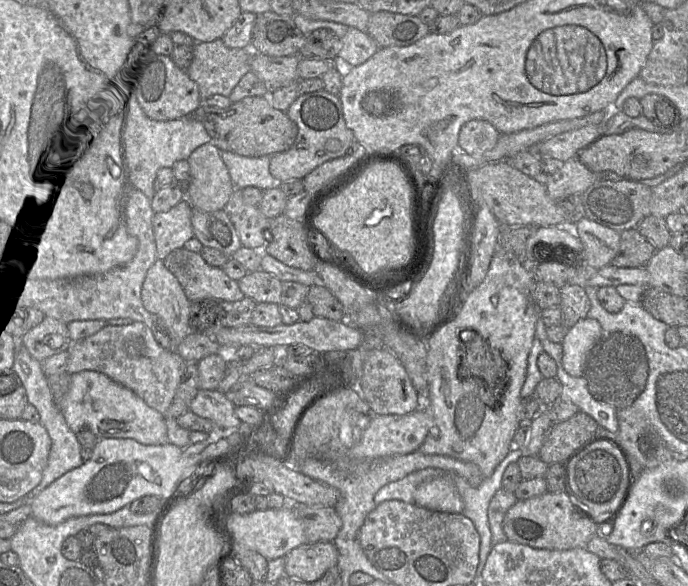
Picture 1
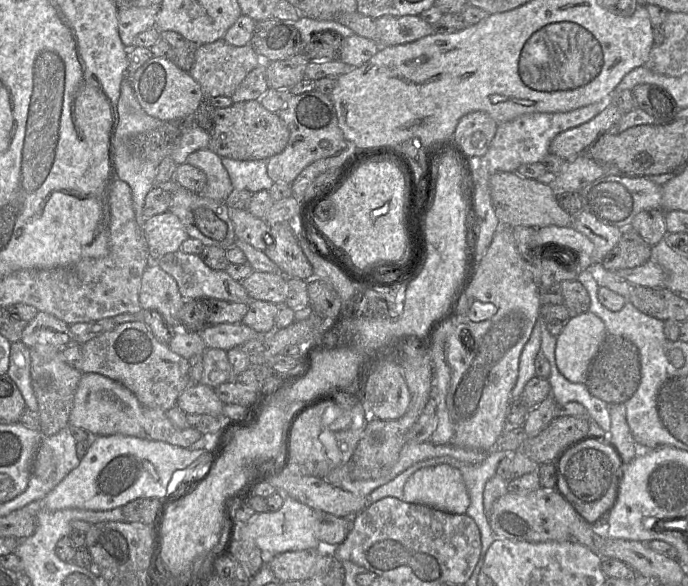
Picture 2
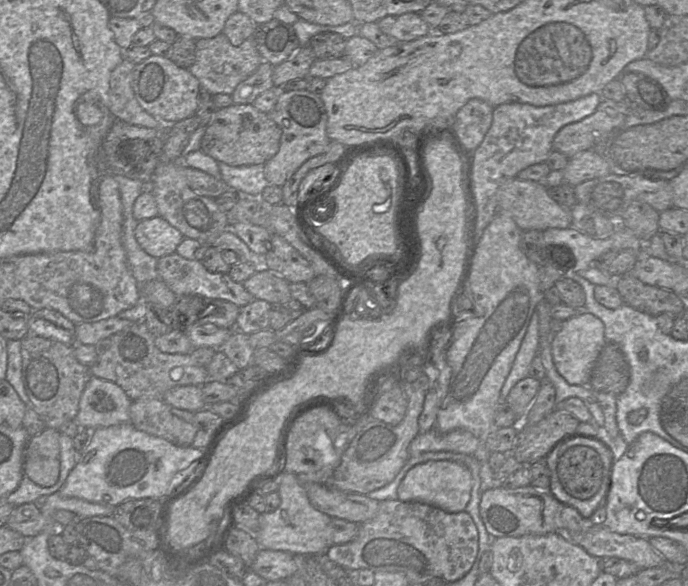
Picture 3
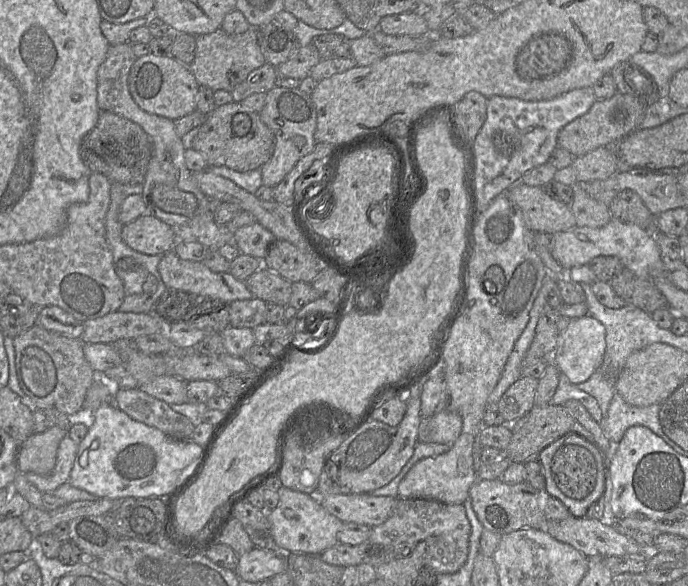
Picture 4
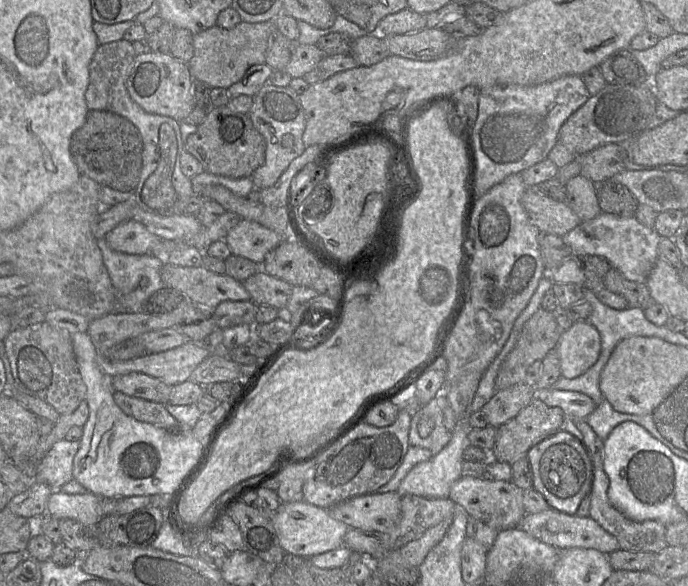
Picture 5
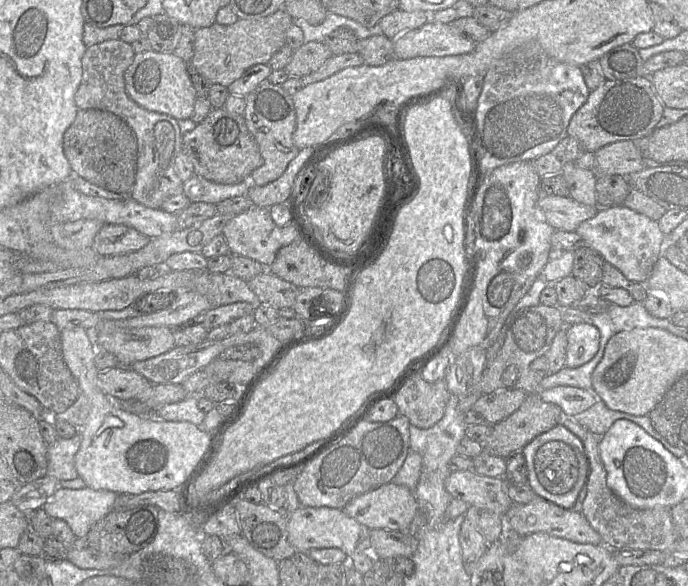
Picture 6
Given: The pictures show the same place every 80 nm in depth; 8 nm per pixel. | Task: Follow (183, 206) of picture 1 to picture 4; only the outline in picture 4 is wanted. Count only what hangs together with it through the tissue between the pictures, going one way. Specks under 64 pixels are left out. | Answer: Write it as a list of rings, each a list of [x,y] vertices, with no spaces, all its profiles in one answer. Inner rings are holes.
[[[150,214],[125,224],[121,236],[130,248],[146,255],[164,255],[177,242],[172,227]]]

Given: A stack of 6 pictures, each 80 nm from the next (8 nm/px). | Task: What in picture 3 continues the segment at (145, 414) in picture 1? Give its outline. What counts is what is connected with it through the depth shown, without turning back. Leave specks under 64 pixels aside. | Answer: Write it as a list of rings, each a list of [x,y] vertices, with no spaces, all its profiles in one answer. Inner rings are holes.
[[[92,376],[81,395],[74,421],[80,428],[90,430],[130,423],[131,403],[120,386]]]

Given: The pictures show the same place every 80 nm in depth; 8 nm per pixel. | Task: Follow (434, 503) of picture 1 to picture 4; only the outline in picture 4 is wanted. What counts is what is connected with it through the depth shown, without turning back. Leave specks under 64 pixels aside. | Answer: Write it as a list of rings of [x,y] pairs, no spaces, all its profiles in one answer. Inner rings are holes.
[[[475,411],[475,412],[469,412],[468,414],[462,414],[462,423],[463,423],[463,425],[462,425],[461,433],[460,433],[459,437],[457,438],[457,440],[450,446],[450,449],[447,452],[445,452],[441,455],[438,455],[436,457],[427,457],[427,458],[424,458],[424,459],[418,461],[407,472],[405,477],[399,483],[399,485],[398,485],[398,498],[401,498],[401,499],[422,498],[422,499],[436,500],[438,502],[445,503],[445,504],[463,504],[465,502],[465,500],[468,499],[468,497],[469,497],[469,490],[470,490],[471,486],[477,480],[477,475],[476,475],[476,472],[475,472],[474,467],[473,467],[473,445],[474,445],[474,442],[477,439],[477,434],[480,431],[480,429],[482,427],[488,427],[488,426],[483,426],[482,425],[482,418],[483,418],[483,411]]]

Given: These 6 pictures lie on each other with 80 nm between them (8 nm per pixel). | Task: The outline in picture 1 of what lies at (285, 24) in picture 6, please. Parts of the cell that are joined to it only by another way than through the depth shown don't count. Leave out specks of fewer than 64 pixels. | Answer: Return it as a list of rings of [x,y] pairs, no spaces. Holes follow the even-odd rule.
[[[222,39],[213,42],[196,43],[193,53],[192,64],[186,72],[197,83],[203,102],[213,95],[229,97],[243,76],[251,71],[251,51],[248,49],[228,48]]]

